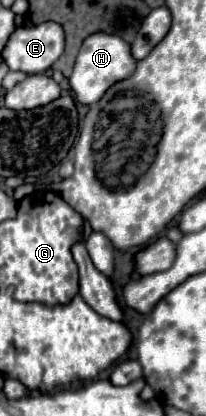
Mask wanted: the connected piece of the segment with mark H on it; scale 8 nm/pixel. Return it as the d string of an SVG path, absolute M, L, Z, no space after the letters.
M92 33L90 37L84 39L84 43L80 45L76 63L74 63L74 71L72 71L70 79L68 79L70 89L72 89L78 103L82 103L82 105L98 103L100 97L104 95L104 91L112 83L132 75L132 71L136 67L136 61L132 59L128 47L130 45L124 39L120 39L118 35L108 35L108 33Z

